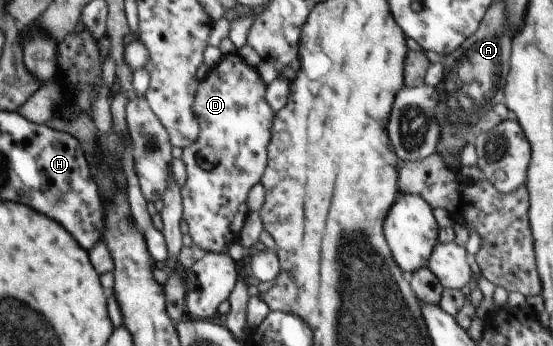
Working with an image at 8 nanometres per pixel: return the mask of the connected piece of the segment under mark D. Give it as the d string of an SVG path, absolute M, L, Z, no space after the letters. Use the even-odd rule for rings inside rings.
M238 51L224 54L221 60L210 69L209 74L199 81L192 111L199 125L196 141L183 149L183 162L187 171L187 180L181 186L183 219L188 223L188 233L193 239L199 254L227 254L231 243L238 241L244 227L249 207L247 197L254 185L261 181L267 166L267 147L271 140L271 129L276 112L267 100L268 84L258 70L238 55ZM203 147L212 147L218 163L211 171L204 171L196 163L196 154Z

